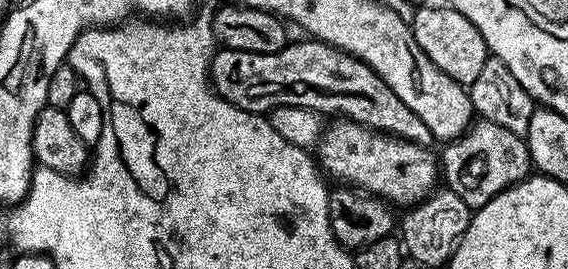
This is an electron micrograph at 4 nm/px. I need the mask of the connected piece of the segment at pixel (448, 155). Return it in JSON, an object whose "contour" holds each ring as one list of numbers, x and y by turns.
{"contour":[[472,121,462,136,446,143,442,149,441,178,446,189,461,196,461,200,472,208,489,204,493,196,523,181,533,170,526,141,520,135,509,132,509,128,501,128,501,124]]}

